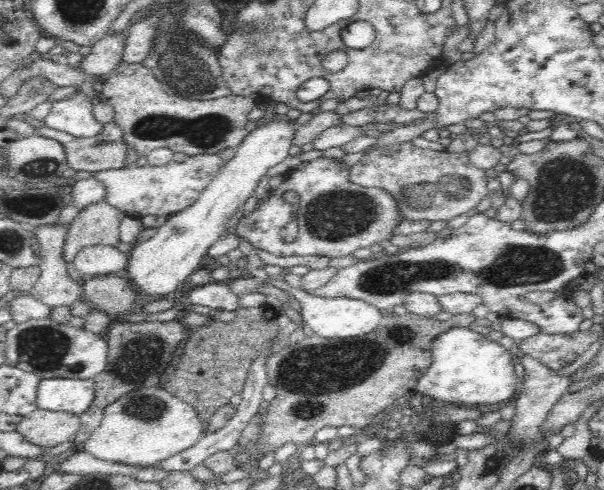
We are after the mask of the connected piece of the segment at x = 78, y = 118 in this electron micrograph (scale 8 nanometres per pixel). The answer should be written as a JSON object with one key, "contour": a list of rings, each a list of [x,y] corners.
{"contour":[[[77,92],[62,101],[52,102],[51,110],[44,120],[45,126],[79,139],[99,137],[105,124],[95,119],[94,104],[95,101],[87,100],[83,92]]]}

